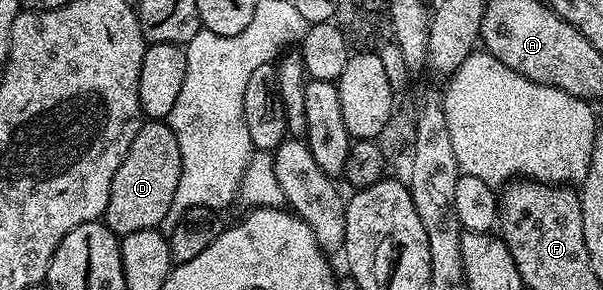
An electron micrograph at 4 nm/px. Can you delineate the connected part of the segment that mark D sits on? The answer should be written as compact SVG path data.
M145 120L138 135L134 135L134 143L130 143L130 151L126 151L126 159L122 159L122 167L114 175L114 183L110 183L110 199L102 218L104 224L117 235L163 226L181 175L182 151L167 120Z

